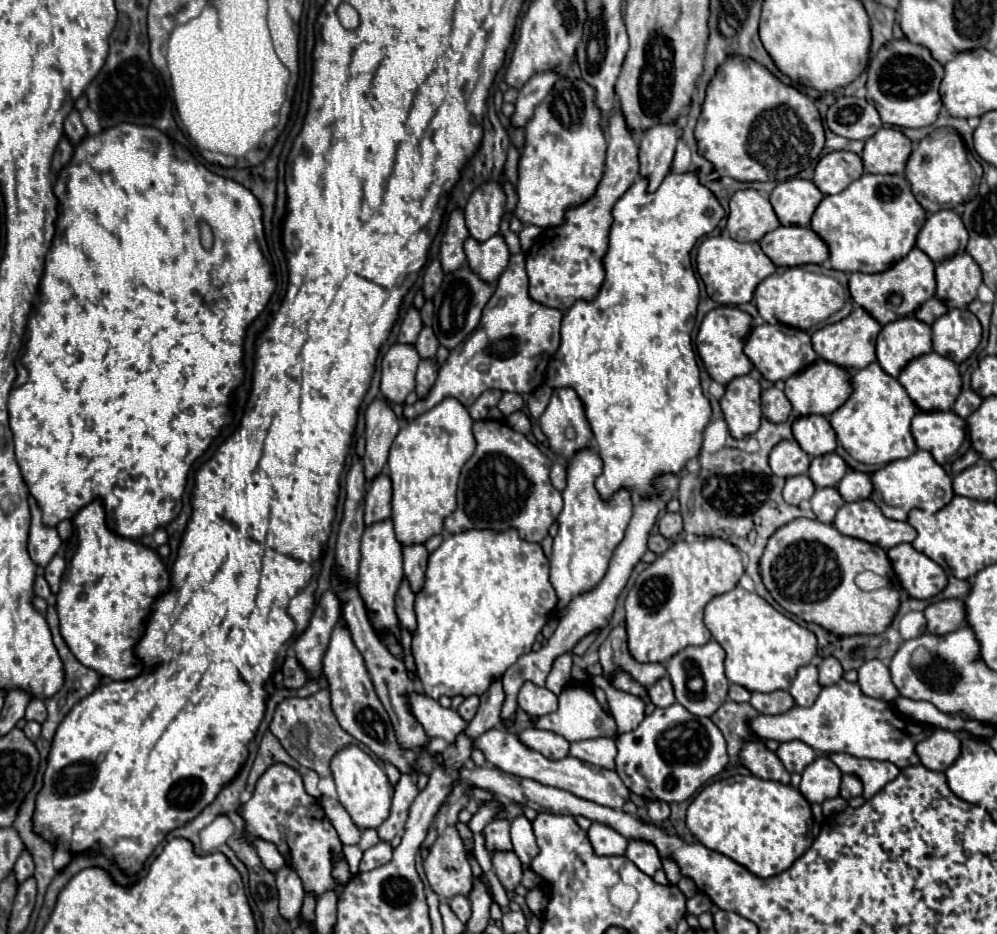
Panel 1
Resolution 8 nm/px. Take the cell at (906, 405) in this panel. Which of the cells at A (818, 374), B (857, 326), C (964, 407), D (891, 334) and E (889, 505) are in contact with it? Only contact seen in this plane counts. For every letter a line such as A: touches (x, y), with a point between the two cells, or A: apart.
A: touches (848, 396)
B: touches (863, 367)
C: apart
D: touches (885, 371)
E: touches (899, 459)

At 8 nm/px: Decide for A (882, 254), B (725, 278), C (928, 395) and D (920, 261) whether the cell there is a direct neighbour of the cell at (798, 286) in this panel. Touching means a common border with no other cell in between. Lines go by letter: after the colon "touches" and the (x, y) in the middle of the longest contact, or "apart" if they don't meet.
A: touches (837, 269)
B: touches (761, 281)
C: apart
D: touches (847, 287)

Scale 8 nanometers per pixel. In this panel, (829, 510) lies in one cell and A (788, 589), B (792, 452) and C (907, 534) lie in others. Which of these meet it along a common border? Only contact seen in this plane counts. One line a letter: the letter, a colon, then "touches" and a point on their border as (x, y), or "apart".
A: touches (822, 522)
B: apart
C: touches (837, 511)

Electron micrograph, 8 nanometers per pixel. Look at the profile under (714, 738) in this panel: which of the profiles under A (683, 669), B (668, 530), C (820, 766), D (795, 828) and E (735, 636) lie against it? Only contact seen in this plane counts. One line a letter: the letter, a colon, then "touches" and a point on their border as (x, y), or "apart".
A: touches (690, 710)
B: apart
C: apart
D: touches (706, 784)
E: apart

